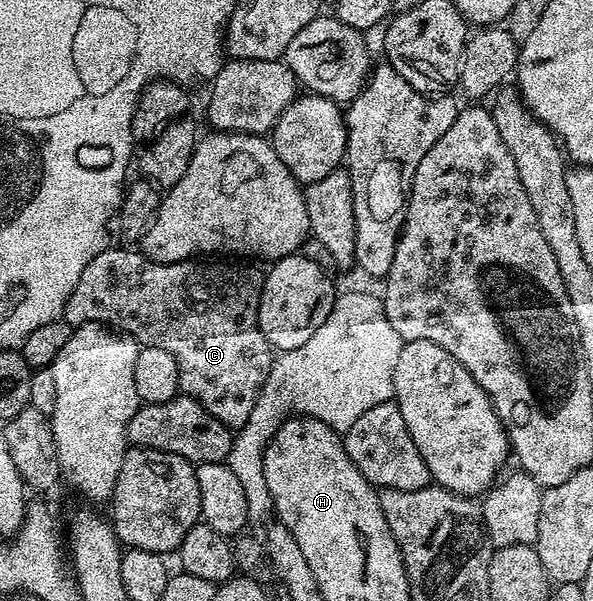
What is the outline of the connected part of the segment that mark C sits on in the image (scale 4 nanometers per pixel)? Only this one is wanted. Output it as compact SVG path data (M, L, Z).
M107 248L103 252L99 252L99 256L95 256L95 260L91 260L91 264L87 264L87 268L83 268L83 276L79 276L79 284L75 284L75 292L71 292L71 296L65 305L65 313L63 315L65 323L71 328L76 328L88 322L98 322L101 326L107 326L120 333L129 335L130 338L136 340L141 346L154 346L155 348L163 348L167 352L171 352L171 356L175 356L175 360L179 364L180 393L184 397L193 398L199 404L203 404L203 408L207 408L207 412L211 412L211 416L215 416L215 420L219 420L225 426L228 426L230 430L234 432L240 430L243 424L247 424L247 416L251 416L251 408L255 408L255 400L259 400L259 392L271 372L275 357L273 347L270 346L259 328L259 304L261 303L261 284L263 281L262 271L257 271L253 267L256 265L253 264L236 266L233 263L236 261L233 260L152 262L150 258L145 257L140 249L113 249Z

